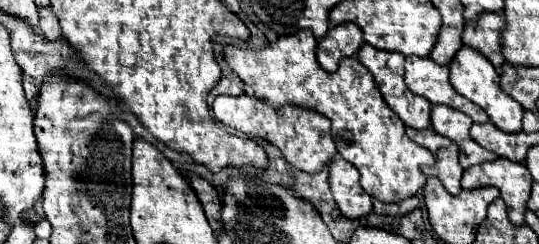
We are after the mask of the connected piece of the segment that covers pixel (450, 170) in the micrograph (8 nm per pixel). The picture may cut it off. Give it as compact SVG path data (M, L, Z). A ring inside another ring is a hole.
M438 161L432 167L422 167L422 173L424 173L424 177L430 177L430 175L438 177L448 193L452 193L452 195L460 193L460 179L464 173L460 163L440 163Z

